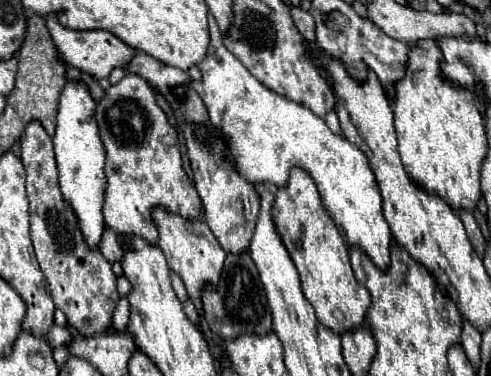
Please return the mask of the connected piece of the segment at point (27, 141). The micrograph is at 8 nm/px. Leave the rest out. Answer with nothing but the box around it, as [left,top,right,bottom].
[21,120,119,336]

